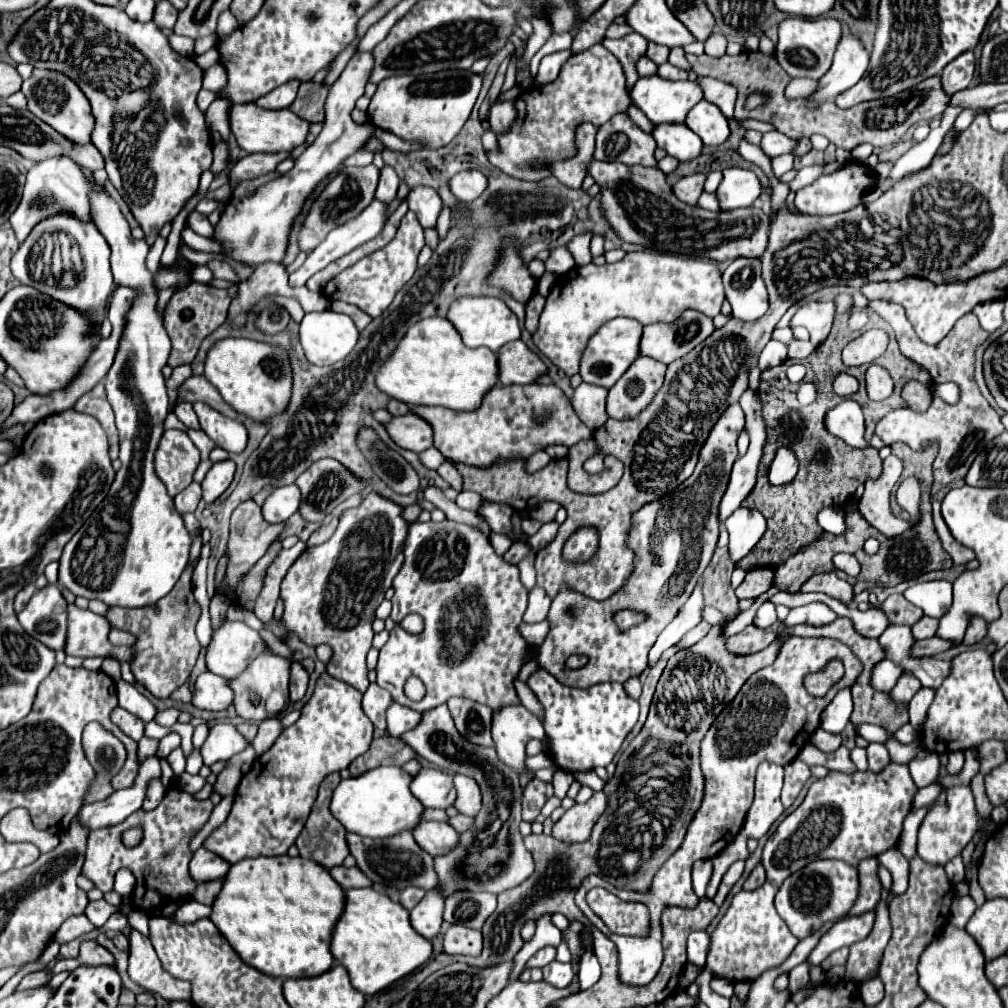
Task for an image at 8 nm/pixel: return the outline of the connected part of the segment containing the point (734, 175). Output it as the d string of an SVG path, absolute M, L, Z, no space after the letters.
M727 168L716 190L720 208L745 208L751 206L761 194L761 182L753 170Z

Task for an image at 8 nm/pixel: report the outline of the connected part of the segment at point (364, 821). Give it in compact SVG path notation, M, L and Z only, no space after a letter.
M381 766L355 778L345 778L333 792L331 812L345 826L347 832L355 832L367 838L391 838L403 830L415 830L421 822L425 806L411 794L411 774L397 766Z

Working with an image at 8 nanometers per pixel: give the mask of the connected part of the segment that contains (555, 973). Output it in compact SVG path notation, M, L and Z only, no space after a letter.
M549 962L543 968L543 980L547 980L549 984L553 984L555 988L565 988L571 980L573 980L573 970L571 964L563 964L563 962Z

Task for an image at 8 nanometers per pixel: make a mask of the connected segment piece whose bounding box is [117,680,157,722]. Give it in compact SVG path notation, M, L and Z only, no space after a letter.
M119 680L117 692L119 692L119 706L123 706L127 712L139 716L143 722L149 722L157 714L157 708L153 706L153 702L147 696L143 696L133 684Z

